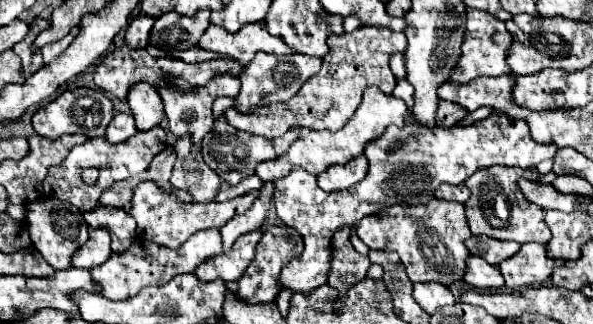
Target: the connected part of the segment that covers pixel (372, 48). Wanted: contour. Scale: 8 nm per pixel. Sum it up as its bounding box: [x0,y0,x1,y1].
[225,26,407,138]

